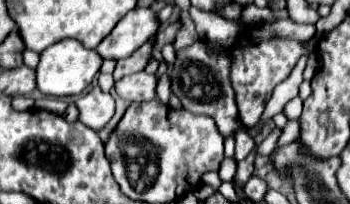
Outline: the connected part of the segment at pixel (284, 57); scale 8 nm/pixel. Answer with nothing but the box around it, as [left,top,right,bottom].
[207,34,307,126]

